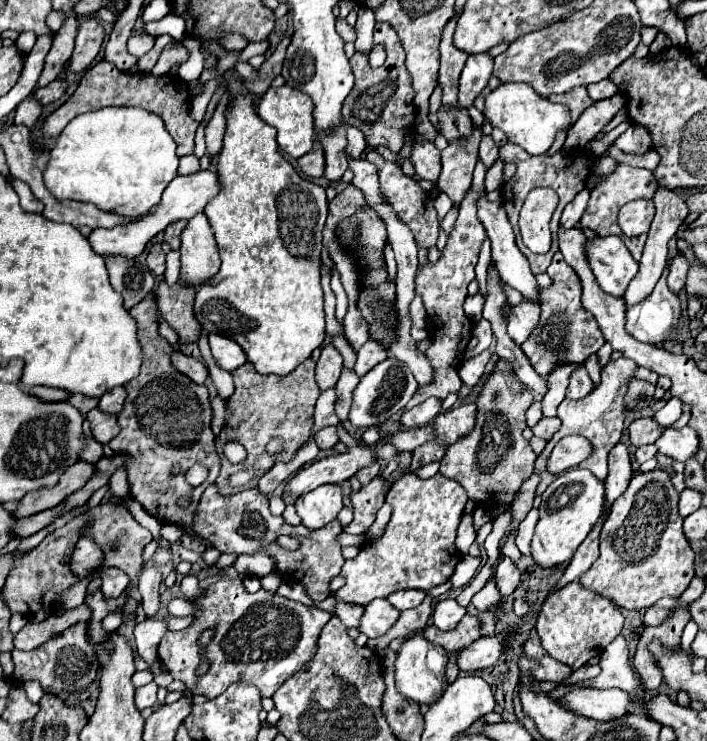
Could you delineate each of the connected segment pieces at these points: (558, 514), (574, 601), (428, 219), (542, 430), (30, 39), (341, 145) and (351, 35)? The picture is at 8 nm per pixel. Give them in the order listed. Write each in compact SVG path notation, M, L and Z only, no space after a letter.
M573 468L555 478L555 482L541 496L543 500L539 506L539 522L531 540L531 556L539 568L553 568L573 558L575 550L601 516L603 494L603 482L597 480L589 470Z
M571 582L547 596L535 628L539 632L543 650L551 658L567 664L571 670L577 670L591 658L599 656L605 646L621 634L623 614L609 598L583 588L579 582Z
M371 150L367 154L367 160L377 166L377 170L379 170L379 184L381 184L383 194L387 196L391 206L399 212L403 222L409 224L417 244L425 246L425 248L431 248L437 242L437 234L439 234L439 222L437 222L437 212L433 208L433 196L429 192L425 192L419 184L415 184L409 176L405 176L397 162L387 162L379 152Z
M555 416L555 418L541 418L541 422L533 428L533 434L539 436L539 438L545 438L545 440L551 440L551 436L559 430L561 426L561 420Z
M23 32L19 38L17 38L17 48L23 52L23 54L27 54L27 52L31 52L31 48L33 48L33 44L35 44L35 40L37 40L37 36L35 36L35 32Z
M341 126L341 130L337 130L337 134L333 134L333 138L325 138L323 150L325 150L325 178L329 178L329 182L341 182L343 172L349 168L347 158L345 158L345 126Z
M337 18L337 32L343 38L343 42L355 42L355 30L343 18Z

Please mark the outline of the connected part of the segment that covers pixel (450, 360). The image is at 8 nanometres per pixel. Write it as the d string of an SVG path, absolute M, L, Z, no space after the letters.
M477 162L471 190L467 192L467 196L463 198L463 202L459 206L459 218L449 234L449 240L445 244L441 258L435 264L427 262L423 268L417 270L415 294L419 294L423 298L423 304L425 304L425 310L427 310L427 316L429 316L429 322L433 328L433 336L431 336L433 344L425 354L427 354L429 362L433 364L433 368L437 370L437 386L421 386L417 390L417 394L413 396L413 400L405 406L405 410L425 402L431 396L445 400L447 394L459 392L459 388L463 384L457 374L457 366L463 360L463 352L471 340L471 328L473 328L473 322L463 312L463 304L468 297L469 282L475 278L475 262L479 256L481 242L487 237L483 224L477 218L477 206L475 206L479 192L485 192L483 180L485 180L485 166L481 166L481 162Z

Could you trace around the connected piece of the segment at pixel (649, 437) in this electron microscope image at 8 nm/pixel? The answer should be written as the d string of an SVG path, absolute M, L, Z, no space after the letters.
M639 418L629 426L629 436L631 436L631 444L635 448L645 446L645 444L653 444L661 434L663 434L665 426L661 426L657 420L653 418Z

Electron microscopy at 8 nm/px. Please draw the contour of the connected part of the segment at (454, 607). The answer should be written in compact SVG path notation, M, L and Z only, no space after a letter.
M453 598L439 600L433 608L433 624L439 630L453 630L453 626L459 624L459 620L465 616L465 608L457 604Z

